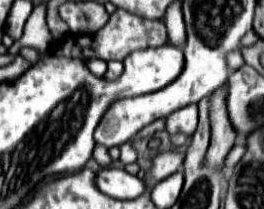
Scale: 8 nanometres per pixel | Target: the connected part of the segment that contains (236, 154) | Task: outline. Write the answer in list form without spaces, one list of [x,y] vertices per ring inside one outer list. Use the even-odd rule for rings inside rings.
[[[240,142],[234,144],[234,148],[232,148],[230,154],[226,156],[226,166],[228,166],[228,168],[234,168],[234,166],[242,160],[244,154],[246,154],[246,144],[240,144]]]

